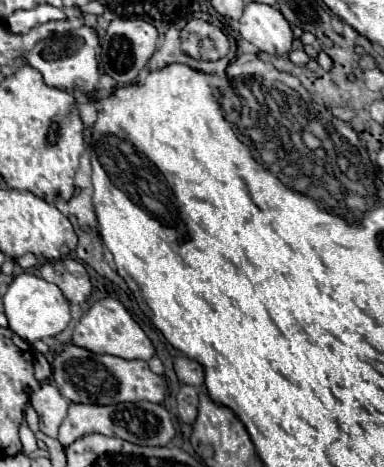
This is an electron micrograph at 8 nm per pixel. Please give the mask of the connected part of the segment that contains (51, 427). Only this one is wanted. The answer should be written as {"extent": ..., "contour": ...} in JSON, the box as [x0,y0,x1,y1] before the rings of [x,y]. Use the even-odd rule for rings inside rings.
{"extent":[29,382,69,438],"contour":[[[47,382],[31,394],[29,402],[39,414],[39,430],[51,438],[57,438],[57,430],[67,414],[69,402],[59,394],[59,390],[53,384]]]}

